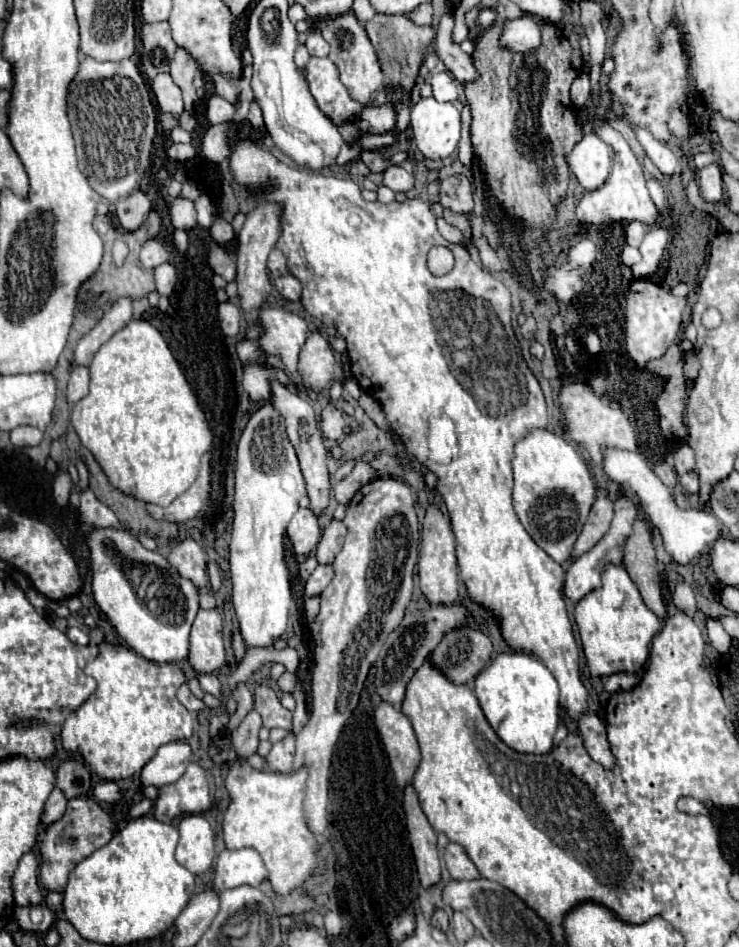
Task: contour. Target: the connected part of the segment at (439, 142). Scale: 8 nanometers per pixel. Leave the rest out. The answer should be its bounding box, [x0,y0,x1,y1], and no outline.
[412,97,460,159]

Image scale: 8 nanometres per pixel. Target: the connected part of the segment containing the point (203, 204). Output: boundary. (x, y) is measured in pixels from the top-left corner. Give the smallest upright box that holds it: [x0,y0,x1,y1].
[196,193,216,229]

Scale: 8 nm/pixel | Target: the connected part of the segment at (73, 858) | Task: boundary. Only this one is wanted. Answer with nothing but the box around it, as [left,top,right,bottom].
[38,797,114,913]

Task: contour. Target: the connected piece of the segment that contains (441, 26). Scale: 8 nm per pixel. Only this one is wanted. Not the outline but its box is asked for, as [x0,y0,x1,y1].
[428,13,478,83]

